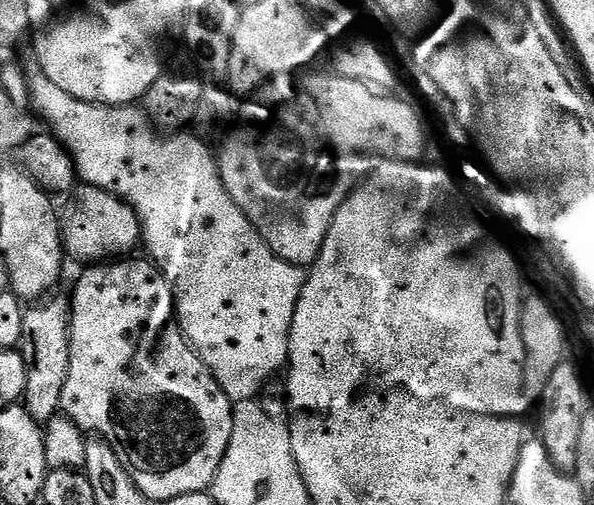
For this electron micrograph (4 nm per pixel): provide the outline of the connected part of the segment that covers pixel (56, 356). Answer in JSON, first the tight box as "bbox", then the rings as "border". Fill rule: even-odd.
{"bbox":[18,297,70,426],"border":[[[47,297],[24,313],[24,328],[18,341],[24,364],[28,368],[28,388],[24,405],[28,416],[40,426],[46,425],[62,409],[64,384],[70,371],[70,298]]]}

